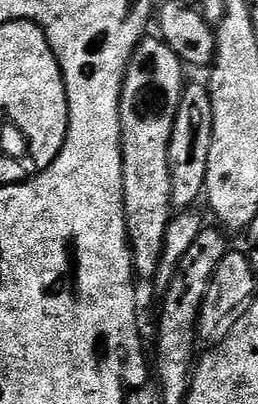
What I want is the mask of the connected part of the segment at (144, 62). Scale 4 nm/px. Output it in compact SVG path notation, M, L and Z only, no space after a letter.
M156 35L145 36L132 53L128 72L120 96L120 122L122 151L124 152L124 214L128 224L128 243L132 246L132 267L137 278L153 278L162 259L167 227L172 221L172 180L170 179L170 139L174 135L174 119L178 103L182 103L186 66L170 51L163 39Z

